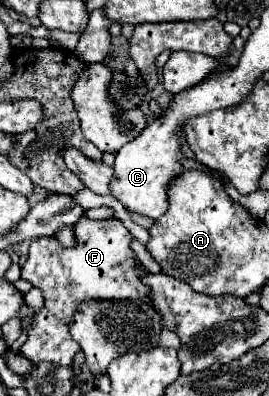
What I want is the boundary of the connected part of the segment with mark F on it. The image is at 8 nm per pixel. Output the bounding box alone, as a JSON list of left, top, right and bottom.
[19,215,151,365]

